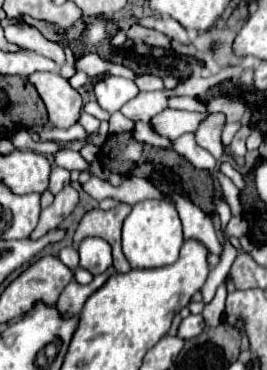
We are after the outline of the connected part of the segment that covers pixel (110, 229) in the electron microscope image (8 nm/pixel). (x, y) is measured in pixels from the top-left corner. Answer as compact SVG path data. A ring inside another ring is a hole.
M119 204L113 210L101 210L101 208L87 210L85 216L79 222L77 232L75 232L73 246L77 248L77 244L87 236L99 236L99 238L107 240L113 248L113 268L115 268L115 272L119 272L119 274L131 272L131 266L121 252L121 226L123 226L123 220L129 214L129 210L131 210L129 204Z

